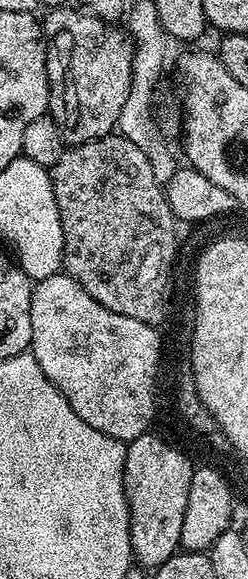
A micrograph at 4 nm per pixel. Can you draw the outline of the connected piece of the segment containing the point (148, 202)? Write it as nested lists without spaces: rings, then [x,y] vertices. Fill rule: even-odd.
[[[121,135],[97,137],[88,143],[63,148],[60,159],[49,170],[49,174],[56,195],[56,207],[60,211],[60,223],[64,229],[64,251],[62,252],[64,272],[72,279],[76,279],[76,283],[80,283],[80,287],[84,287],[84,291],[88,291],[88,295],[96,299],[96,303],[108,307],[108,311],[116,311],[116,315],[128,315],[128,319],[140,319],[140,323],[161,326],[161,321],[166,317],[166,308],[170,305],[170,276],[174,273],[174,256],[178,253],[180,242],[174,230],[176,220],[174,212],[166,202],[166,190],[163,185],[156,183],[148,157],[140,151],[139,147],[136,147],[135,143]]]

